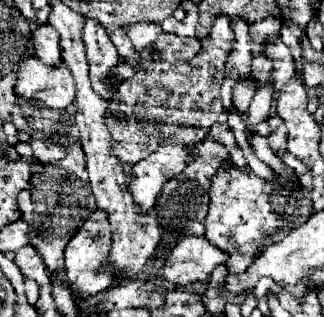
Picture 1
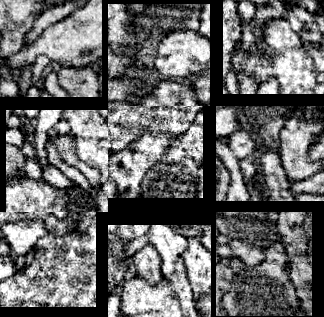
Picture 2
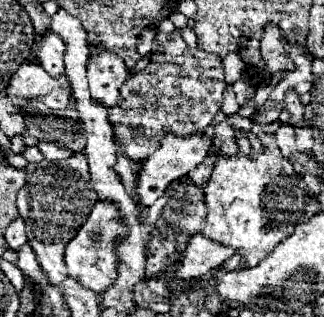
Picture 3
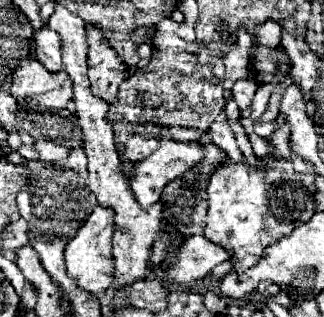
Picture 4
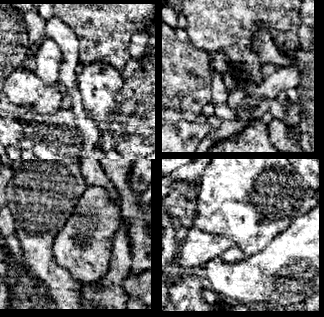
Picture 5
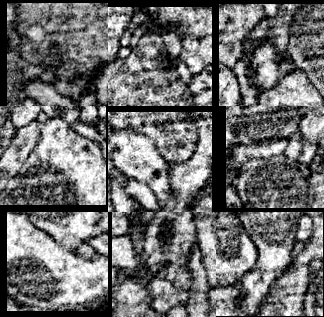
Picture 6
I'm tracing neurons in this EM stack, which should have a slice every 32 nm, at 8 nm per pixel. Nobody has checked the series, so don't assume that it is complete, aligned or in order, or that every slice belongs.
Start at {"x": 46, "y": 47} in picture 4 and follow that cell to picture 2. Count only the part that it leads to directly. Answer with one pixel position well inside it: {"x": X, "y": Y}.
{"x": 146, "y": 261}

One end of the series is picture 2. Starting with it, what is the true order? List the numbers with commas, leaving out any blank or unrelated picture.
2, 1, 4, 3, 5, 6

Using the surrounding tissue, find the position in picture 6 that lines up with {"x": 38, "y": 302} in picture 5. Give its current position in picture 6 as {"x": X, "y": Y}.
{"x": 272, "y": 309}

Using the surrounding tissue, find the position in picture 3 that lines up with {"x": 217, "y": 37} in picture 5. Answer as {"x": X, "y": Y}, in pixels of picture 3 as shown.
{"x": 227, "y": 44}

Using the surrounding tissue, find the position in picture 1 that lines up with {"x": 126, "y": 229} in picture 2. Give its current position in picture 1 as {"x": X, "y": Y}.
{"x": 23, "y": 5}

